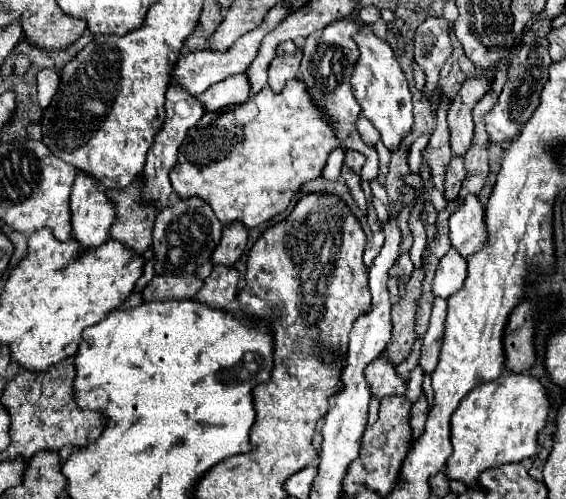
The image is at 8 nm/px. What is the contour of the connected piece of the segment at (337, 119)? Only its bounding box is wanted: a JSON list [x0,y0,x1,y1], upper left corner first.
[300,19,378,183]

